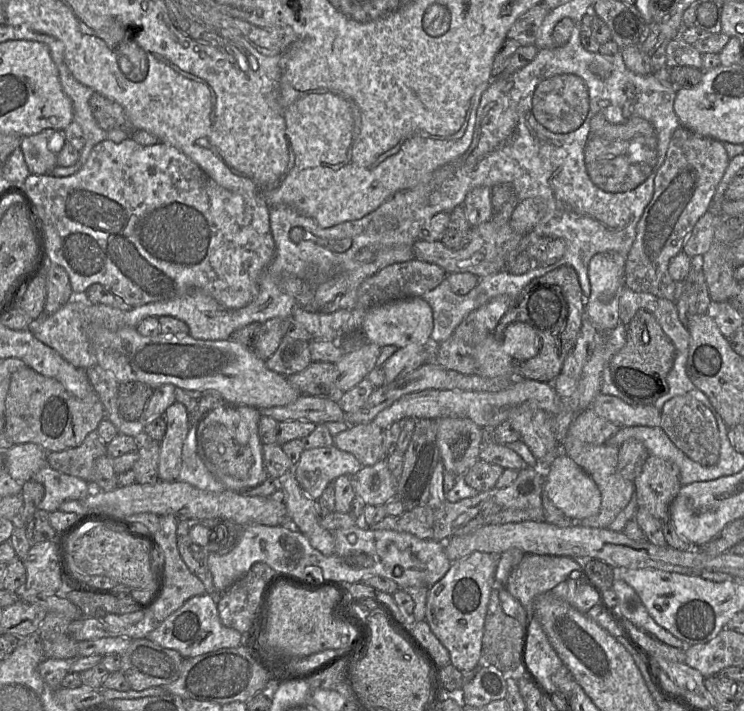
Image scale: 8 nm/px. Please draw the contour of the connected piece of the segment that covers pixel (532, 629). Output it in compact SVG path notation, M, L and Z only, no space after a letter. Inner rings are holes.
M534 604L534 617L531 618L531 621L530 621L528 627L529 627L529 629L527 629L526 650L525 650L525 656L524 656L525 665L537 677L537 679L540 681L542 686L547 691L556 690L555 685L552 681L552 676L564 664L561 661L561 659L559 658L559 656L556 653L556 651L554 650L554 648L551 646L551 644L547 638L547 635L545 634L544 630L542 629L542 626L539 623L537 617L535 617L535 604Z

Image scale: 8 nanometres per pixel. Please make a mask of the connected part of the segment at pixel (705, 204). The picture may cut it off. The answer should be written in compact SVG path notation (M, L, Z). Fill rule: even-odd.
M680 125L673 133L666 157L654 179L654 193L637 224L636 237L626 257L624 285L635 292L650 293L675 302L675 282L668 271L670 260L683 251L693 259L700 259L709 249L719 209L712 207L712 198L728 166L728 154L722 142L695 133Z

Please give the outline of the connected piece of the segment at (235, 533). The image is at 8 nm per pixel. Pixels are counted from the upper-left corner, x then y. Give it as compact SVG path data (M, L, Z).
M190 518L190 519L179 519L178 521L178 525L177 525L177 530L176 530L176 538L177 538L177 547L180 553L180 556L182 558L182 560L184 561L184 563L187 565L187 567L189 568L189 570L196 575L200 581L204 584L205 589L206 589L206 593L214 596L216 598L216 602L217 602L217 597L218 597L218 590L215 587L214 583L213 583L213 575L209 569L208 566L208 557L209 554L211 553L218 553L218 554L226 554L228 553L231 549L233 549L241 540L242 537L242 529L243 527L238 525L237 523L234 523L232 521L229 520L225 520L225 519L198 519L198 518Z

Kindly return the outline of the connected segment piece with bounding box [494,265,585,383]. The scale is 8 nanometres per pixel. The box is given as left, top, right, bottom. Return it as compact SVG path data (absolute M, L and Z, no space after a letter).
M563 265L534 278L515 298L511 299L506 313L495 328L494 335L502 343L502 333L511 323L521 322L533 328L541 340L540 350L528 360L515 361L515 375L539 382L553 383L574 347L584 317L585 298L578 275L572 266Z

